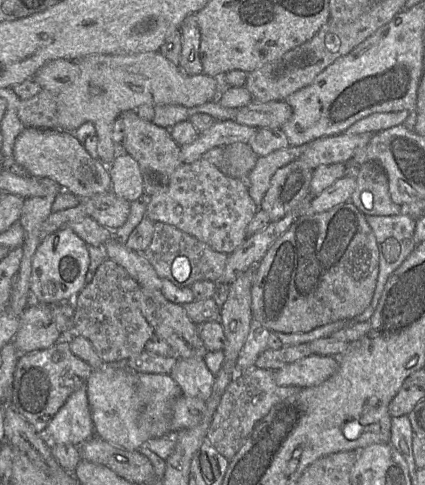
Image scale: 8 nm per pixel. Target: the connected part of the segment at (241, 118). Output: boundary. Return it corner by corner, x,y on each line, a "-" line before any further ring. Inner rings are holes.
284,100
251,102
237,109
234,121
257,129
280,129
290,117
291,107

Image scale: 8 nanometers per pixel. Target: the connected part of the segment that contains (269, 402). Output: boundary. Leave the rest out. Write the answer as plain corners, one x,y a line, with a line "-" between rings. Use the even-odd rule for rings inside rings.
254,367
238,374
220,399
207,431
206,442
230,461
245,443
256,423
265,417
274,405
300,389
295,386
278,386
274,379
274,371

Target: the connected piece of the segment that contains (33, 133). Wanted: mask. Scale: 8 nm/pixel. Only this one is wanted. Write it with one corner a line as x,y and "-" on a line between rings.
26,128
15,140
13,158
29,176
49,178
58,183
63,190
78,198
87,198
111,191
108,167
99,159
92,158
73,132
60,129

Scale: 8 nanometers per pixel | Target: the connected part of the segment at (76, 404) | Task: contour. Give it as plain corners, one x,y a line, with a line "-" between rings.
86,386
73,392
49,422
43,436
52,444
79,447
95,434

